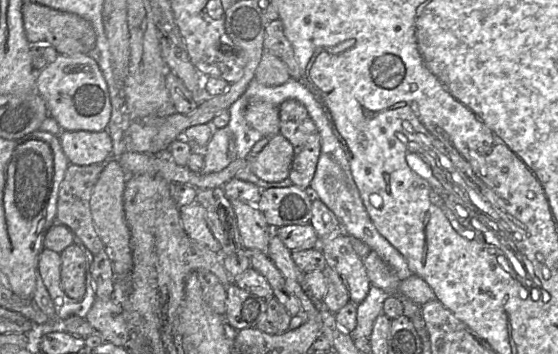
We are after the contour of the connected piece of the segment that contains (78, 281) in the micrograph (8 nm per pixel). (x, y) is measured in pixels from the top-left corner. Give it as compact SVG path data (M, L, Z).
M76 240L60 253L60 257L62 289L72 300L81 300L86 292L91 254Z

